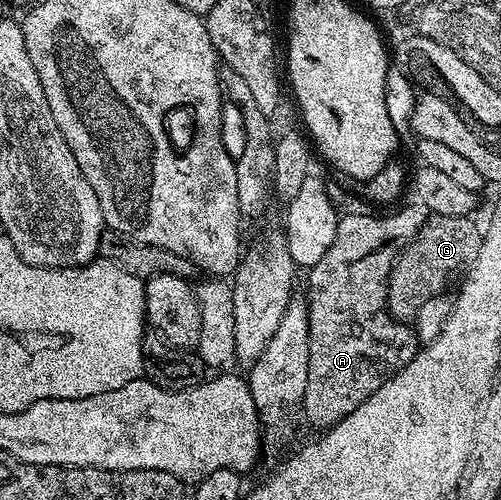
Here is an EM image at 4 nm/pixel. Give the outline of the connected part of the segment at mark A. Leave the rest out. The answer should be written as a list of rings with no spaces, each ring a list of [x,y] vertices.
[[[414,199],[411,202],[411,205],[403,204],[401,207],[398,207],[403,207],[403,209],[395,208],[393,211],[383,212],[386,213],[383,217],[379,217],[379,215],[374,213],[370,215],[339,216],[338,226],[336,227],[336,239],[332,239],[328,251],[324,251],[324,259],[320,259],[320,263],[309,266],[308,273],[310,273],[310,278],[306,281],[306,294],[304,294],[306,310],[308,311],[308,387],[306,388],[306,397],[302,400],[301,408],[304,410],[304,413],[306,409],[307,423],[312,428],[318,429],[314,431],[331,429],[340,419],[352,415],[352,411],[356,411],[356,407],[360,407],[360,403],[364,403],[364,399],[371,397],[393,373],[400,372],[404,366],[412,363],[412,359],[418,353],[420,342],[413,328],[409,324],[391,317],[390,311],[386,307],[386,281],[390,277],[394,260],[397,259],[400,250],[418,234],[420,227],[424,227],[427,217],[431,216],[429,207],[422,201]]]

